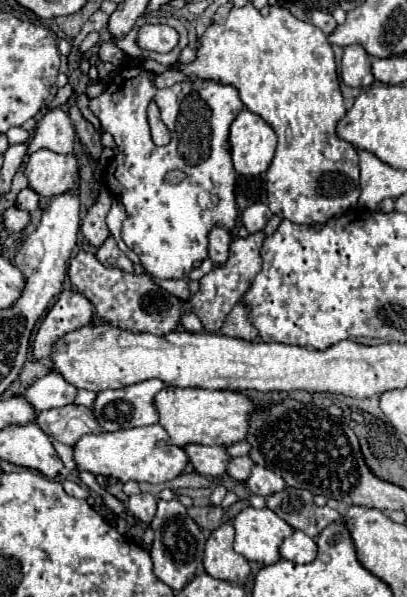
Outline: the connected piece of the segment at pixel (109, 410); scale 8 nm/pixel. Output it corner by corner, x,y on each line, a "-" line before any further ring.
145,380
119,390
99,392
93,402
93,414
101,424
103,432
121,428
149,426
157,422
157,410
153,408
153,396
163,390
161,380

